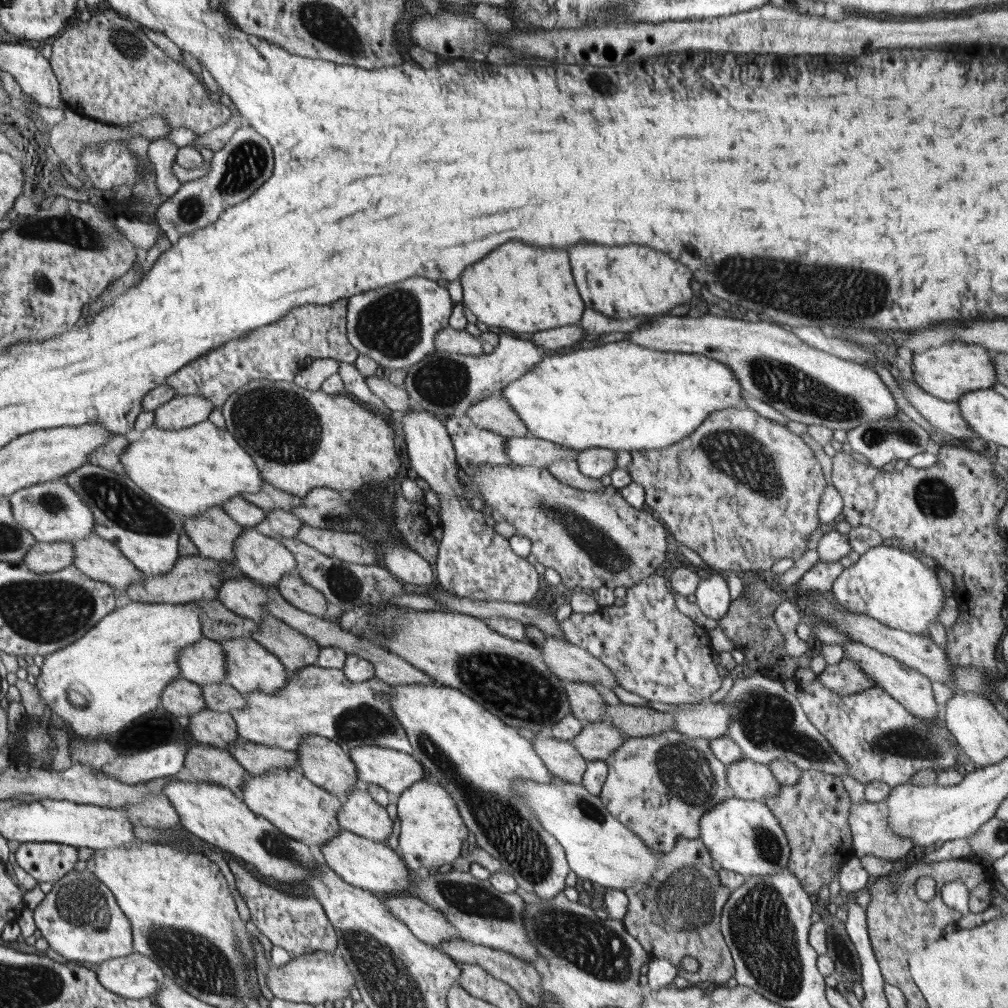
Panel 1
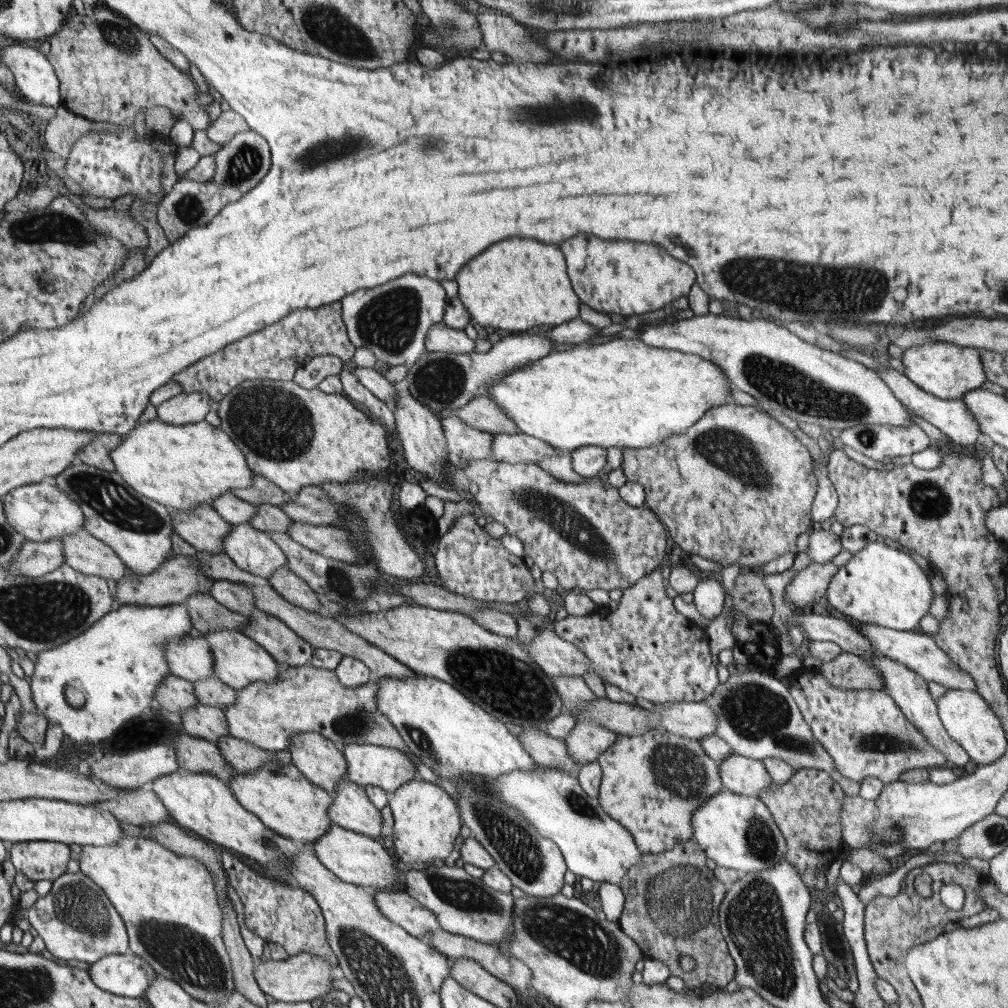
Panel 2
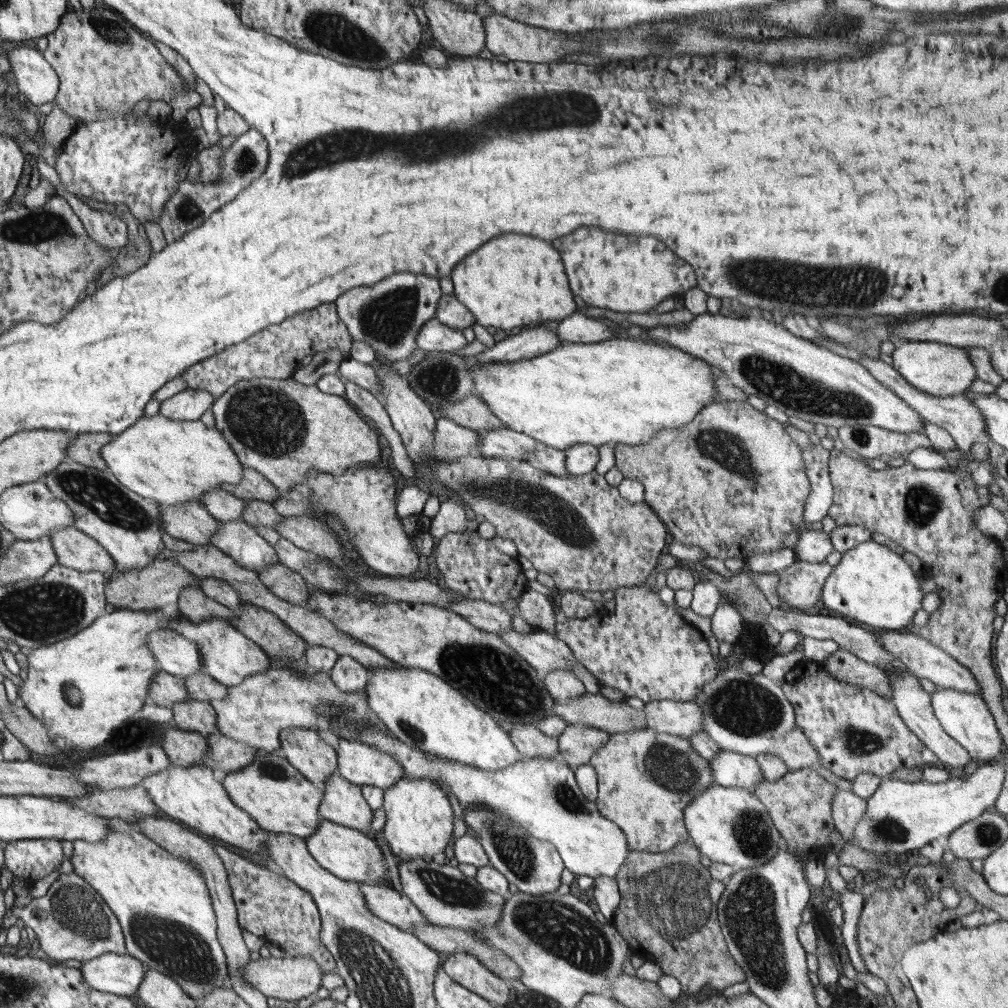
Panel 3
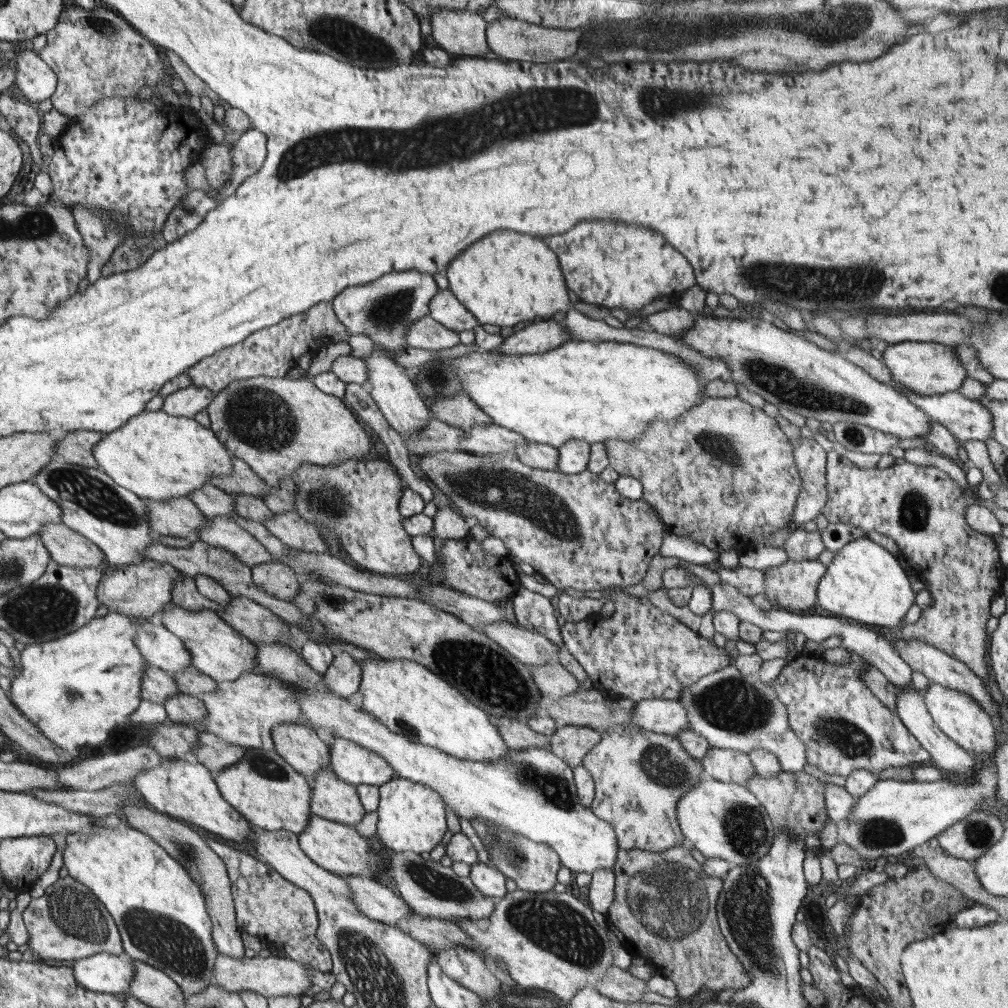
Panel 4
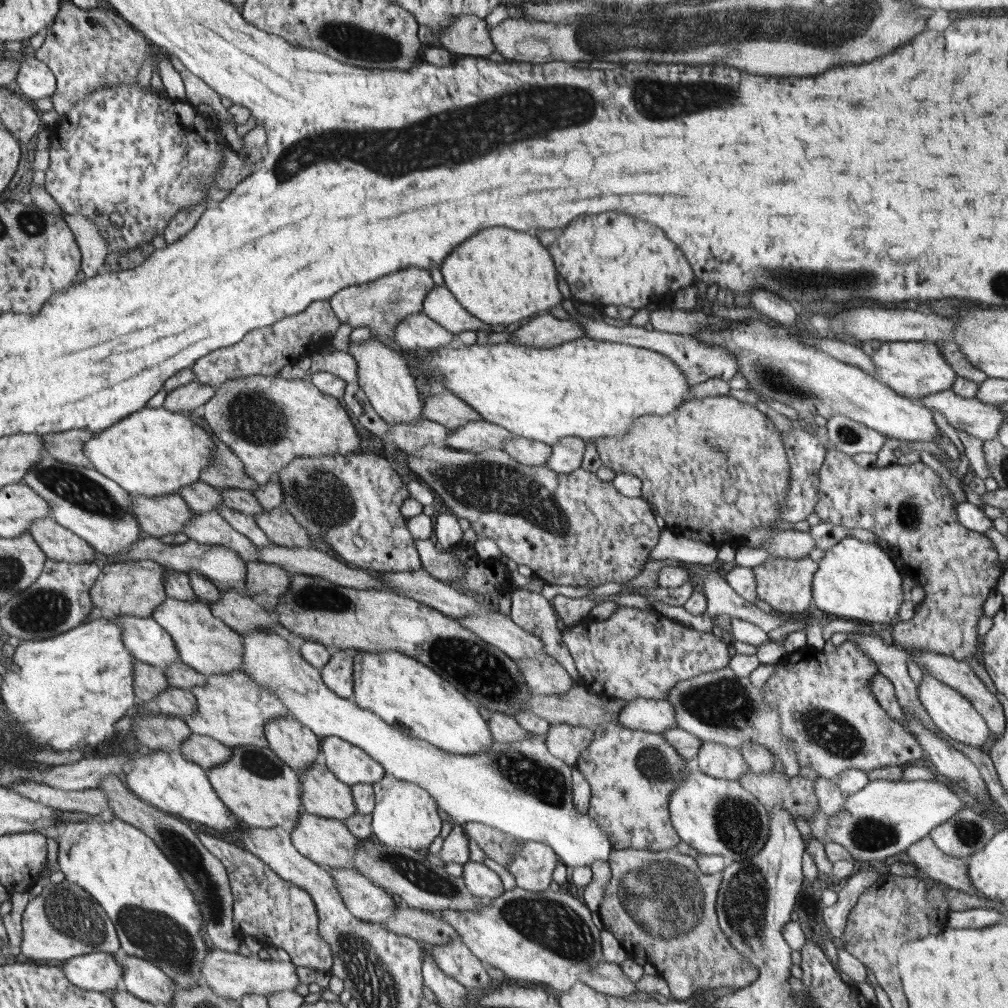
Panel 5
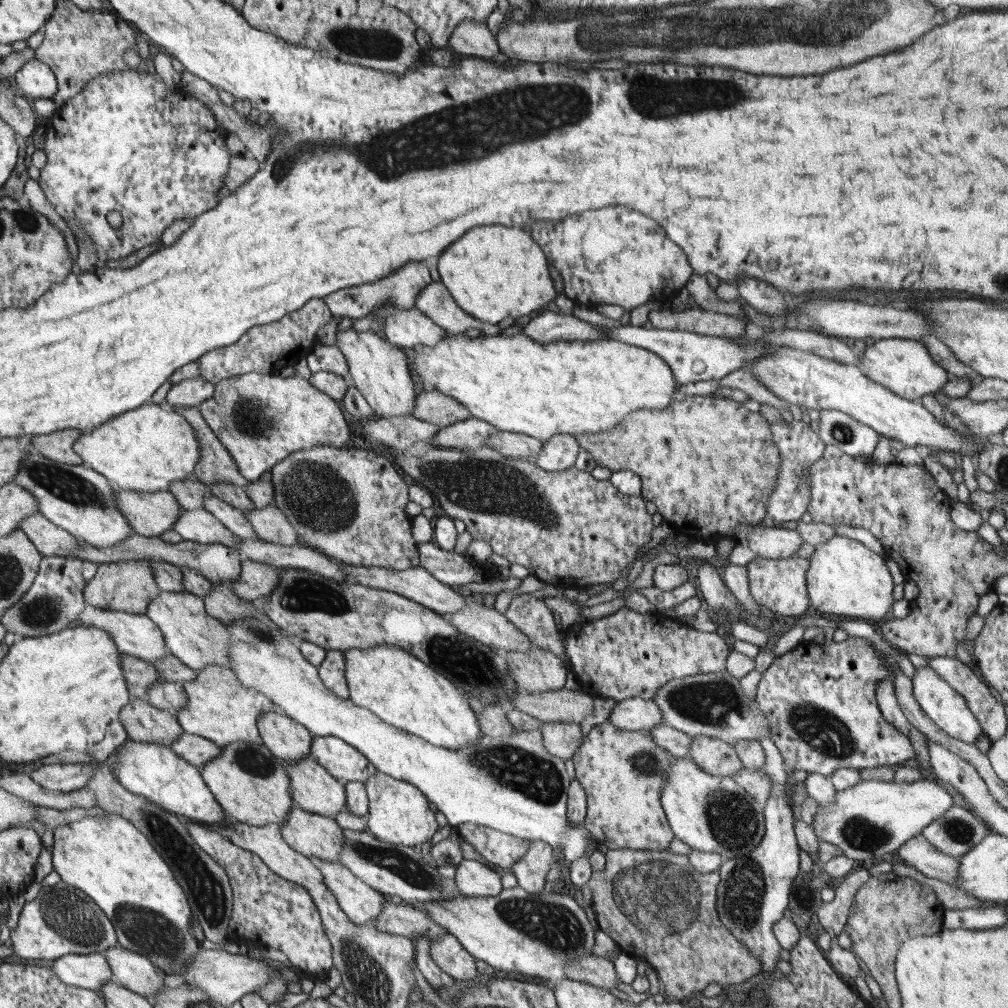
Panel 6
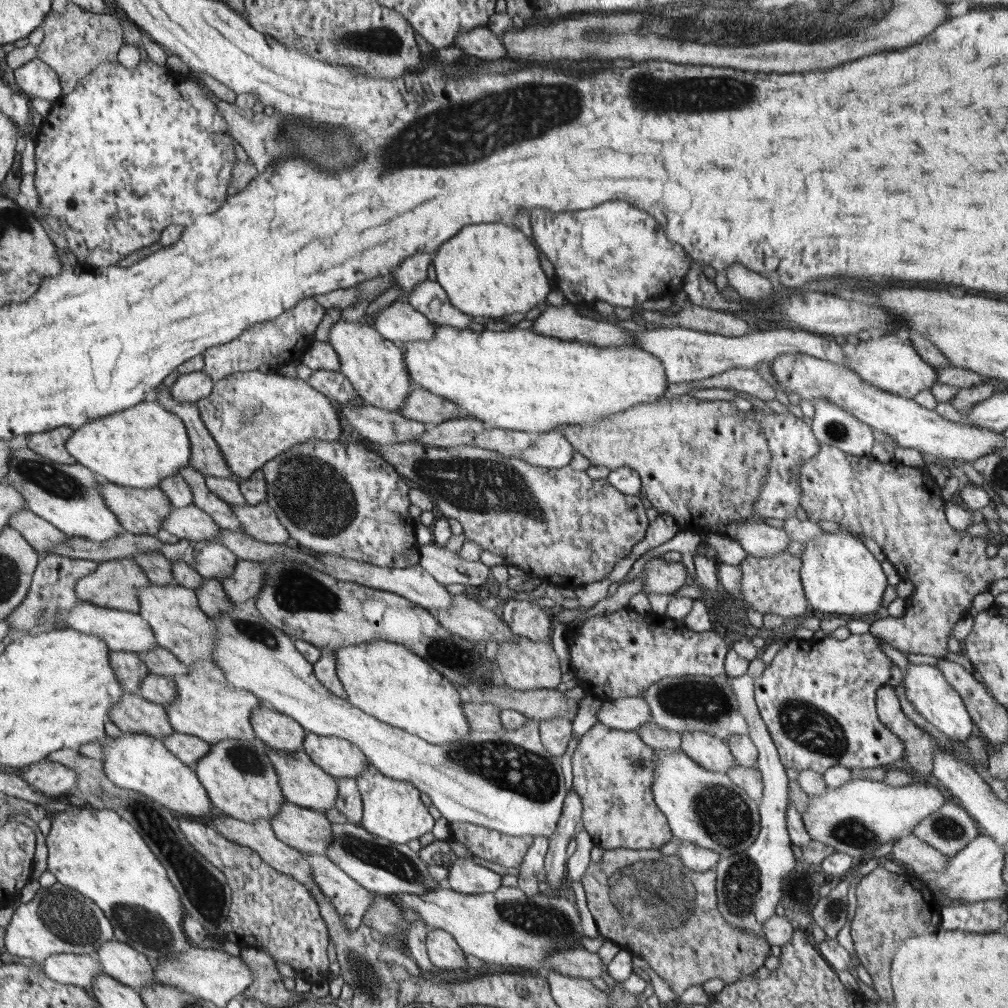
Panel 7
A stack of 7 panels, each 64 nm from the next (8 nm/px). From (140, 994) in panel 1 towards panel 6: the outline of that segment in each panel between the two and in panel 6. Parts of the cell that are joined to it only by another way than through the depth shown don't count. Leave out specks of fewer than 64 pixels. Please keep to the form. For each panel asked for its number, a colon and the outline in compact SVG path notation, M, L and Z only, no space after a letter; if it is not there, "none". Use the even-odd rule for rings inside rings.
2: M131 952L123 956L107 956L93 964L87 974L101 990L133 1000L143 998L155 980L155 968Z
3: M105 954L97 960L81 962L79 974L83 976L85 984L103 994L135 998L145 976L145 966L129 954Z
4: M97 954L87 960L77 960L71 972L79 986L99 994L125 996L133 982L131 960L121 960L113 954Z
5: M93 952L91 956L77 956L59 966L69 984L91 992L119 990L121 966L107 952Z
6: M101 952L63 956L51 962L51 972L65 984L85 990L99 990L109 984L111 968Z

